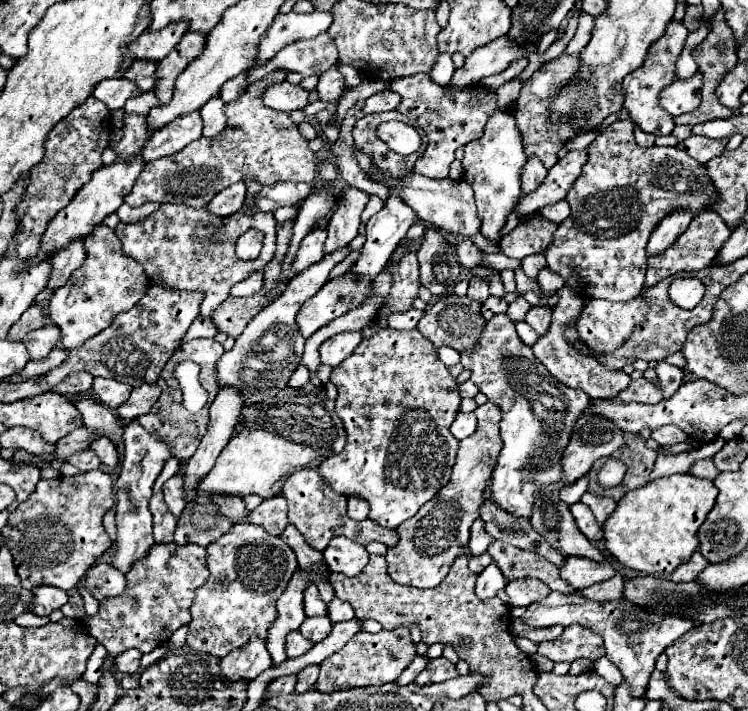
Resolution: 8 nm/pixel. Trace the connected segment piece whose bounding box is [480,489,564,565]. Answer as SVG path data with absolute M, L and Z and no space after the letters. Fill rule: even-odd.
M484 489L484 501L480 505L480 519L484 519L484 525L490 537L506 541L518 549L534 551L554 565L564 561L564 557L558 551L552 551L552 547L544 543L544 537L536 529L532 529L532 523L528 517L516 517L500 509L496 501L492 499L490 489Z

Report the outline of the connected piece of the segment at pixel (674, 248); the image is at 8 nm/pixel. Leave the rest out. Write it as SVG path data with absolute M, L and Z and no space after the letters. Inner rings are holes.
M700 211L690 227L662 253L658 255L652 255L648 259L648 271L646 271L646 283L644 283L644 289L650 289L654 287L658 281L666 279L666 277L672 277L680 271L698 271L698 269L704 269L708 267L714 257L718 255L718 251L722 249L722 245L728 241L728 235L732 231L726 227L726 223L720 219L720 215L716 215L714 211Z

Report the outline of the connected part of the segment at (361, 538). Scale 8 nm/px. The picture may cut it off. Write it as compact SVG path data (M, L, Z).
M300 469L292 473L282 487L282 495L288 501L288 521L302 533L308 545L312 545L318 551L324 551L324 547L330 543L334 535L344 535L352 539L354 543L366 545L368 541L380 541L384 545L396 545L396 533L392 529L384 529L378 523L366 521L352 521L346 517L346 497L336 495L324 479L318 475L316 469Z

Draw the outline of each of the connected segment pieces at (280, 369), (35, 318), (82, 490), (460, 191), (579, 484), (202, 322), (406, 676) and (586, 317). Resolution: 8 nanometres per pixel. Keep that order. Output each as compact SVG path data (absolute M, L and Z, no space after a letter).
M346 245L342 249L332 251L330 255L324 255L322 261L300 271L294 279L288 281L288 287L280 297L276 297L254 319L250 319L250 323L246 325L246 331L236 339L236 345L232 347L232 351L224 353L216 363L220 387L224 385L236 387L238 391L242 391L246 399L244 405L252 405L274 397L280 389L288 385L290 375L296 371L296 367L302 361L304 343L306 343L306 339L298 331L296 313L328 281L328 275L334 269L334 265L340 263L348 253L350 253L350 247Z
M30 305L24 313L22 313L22 317L10 327L10 331L8 331L8 337L10 339L22 339L28 331L32 331L32 329L38 329L38 327L44 327L44 323L46 323L46 311L40 307L40 305Z
M92 469L74 477L40 479L36 491L12 511L2 529L4 543L12 551L22 587L36 589L40 585L52 585L72 591L96 557L110 547L102 517L112 505L112 477L102 469Z
M356 149L356 157L358 157L358 163L362 167L362 171L388 185L390 189L396 187L396 185L404 185L404 191L402 191L402 199L406 199L406 203L416 211L416 215L430 223L430 225L436 225L440 227L442 231L448 231L448 233L454 233L454 235L462 235L462 237L472 237L480 231L480 217L478 217L478 211L476 211L476 205L474 205L474 191L472 187L464 181L464 179L424 179L422 175L416 175L416 173L408 173L404 179L400 181L386 181L382 175L378 175L376 167L372 167L370 163L370 157L364 155L362 151Z
M584 475L582 479L574 481L572 485L564 485L564 487L560 489L560 493L558 493L560 501L564 501L564 503L568 503L568 505L580 501L580 497L588 491L588 483L590 483L590 479L588 479L588 475Z
M196 319L196 321L190 325L190 329L186 331L186 335L180 339L174 355L180 351L180 345L182 345L182 343L186 343L186 341L190 341L190 339L194 339L194 337L214 337L216 333L218 333L218 331L216 331L212 319Z
M416 657L416 659L402 671L402 675L396 679L396 683L400 683L400 685L410 685L410 683L416 679L416 675L426 667L426 661L428 661L428 657Z
M642 295L630 299L630 301L624 301L624 303L612 303L612 301L602 301L602 299L590 299L578 321L576 321L576 329L578 329L578 335L580 339L596 353L612 353L616 351L618 347L622 347L628 337L632 337L632 331L636 327L640 327L646 319L646 311L648 311L648 303L642 299Z

